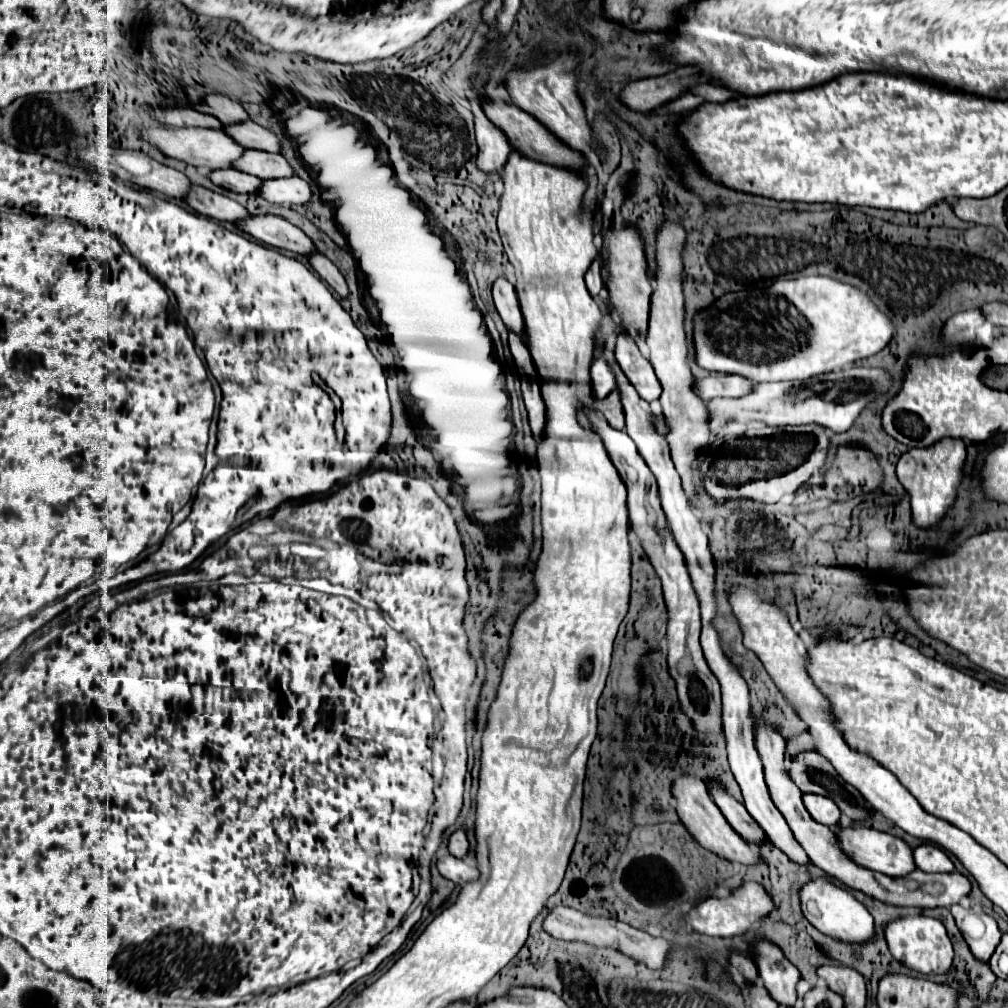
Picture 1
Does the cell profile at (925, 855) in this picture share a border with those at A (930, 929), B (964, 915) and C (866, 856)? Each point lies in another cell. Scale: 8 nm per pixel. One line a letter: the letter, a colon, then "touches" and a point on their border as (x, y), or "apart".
A: apart
B: apart
C: touches (914, 859)

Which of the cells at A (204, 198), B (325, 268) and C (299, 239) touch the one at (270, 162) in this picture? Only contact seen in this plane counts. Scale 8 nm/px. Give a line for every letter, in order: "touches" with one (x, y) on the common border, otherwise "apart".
A: apart
B: apart
C: apart

